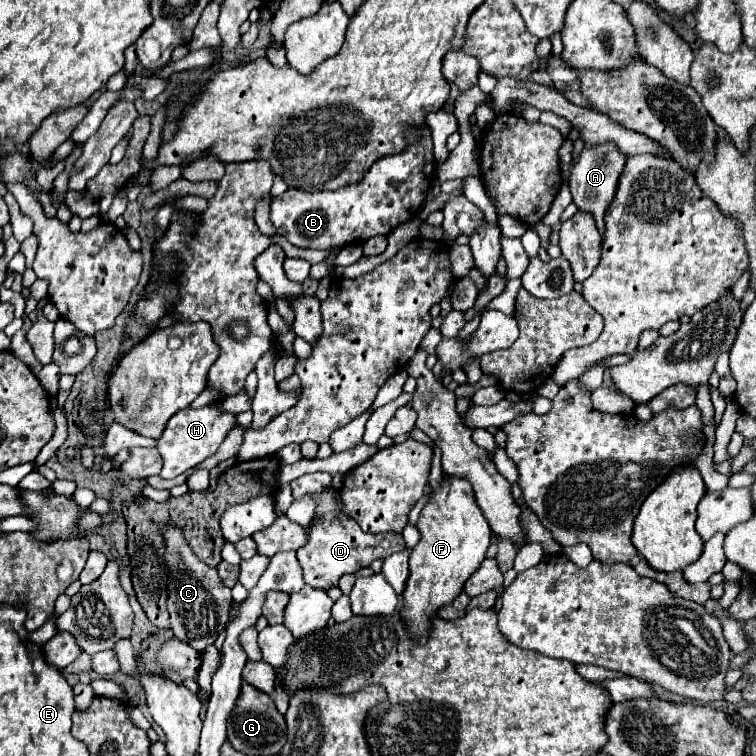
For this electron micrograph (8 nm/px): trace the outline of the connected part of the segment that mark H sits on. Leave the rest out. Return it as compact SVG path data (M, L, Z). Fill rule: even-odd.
M206 405L202 409L182 409L178 411L166 425L162 437L158 439L158 451L164 459L164 469L160 473L160 477L164 479L173 479L180 474L196 467L200 461L204 461L206 457L214 455L216 449L220 447L220 443L226 439L228 431L236 425L234 415L222 413L220 405Z

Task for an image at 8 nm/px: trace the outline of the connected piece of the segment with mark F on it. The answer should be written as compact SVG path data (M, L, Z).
M444 475L440 489L432 489L428 503L420 511L418 521L420 541L410 555L410 577L402 595L404 605L400 615L408 621L412 637L424 641L428 621L436 609L450 603L464 587L464 581L478 569L492 541L492 529L476 505L472 485L456 475Z

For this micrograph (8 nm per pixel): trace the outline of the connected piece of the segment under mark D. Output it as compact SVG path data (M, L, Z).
M308 473L292 483L292 493L294 499L300 499L304 495L316 495L318 499L318 509L316 515L322 517L322 521L314 523L310 527L310 539L308 543L298 551L298 561L304 571L304 581L312 587L320 589L330 589L338 585L338 579L346 573L356 573L362 567L368 567L374 559L386 559L392 553L402 551L404 539L402 535L396 533L380 533L380 535L368 535L356 525L356 521L344 517L342 513L336 513L336 501L338 501L338 491L332 489L332 477L328 473Z

